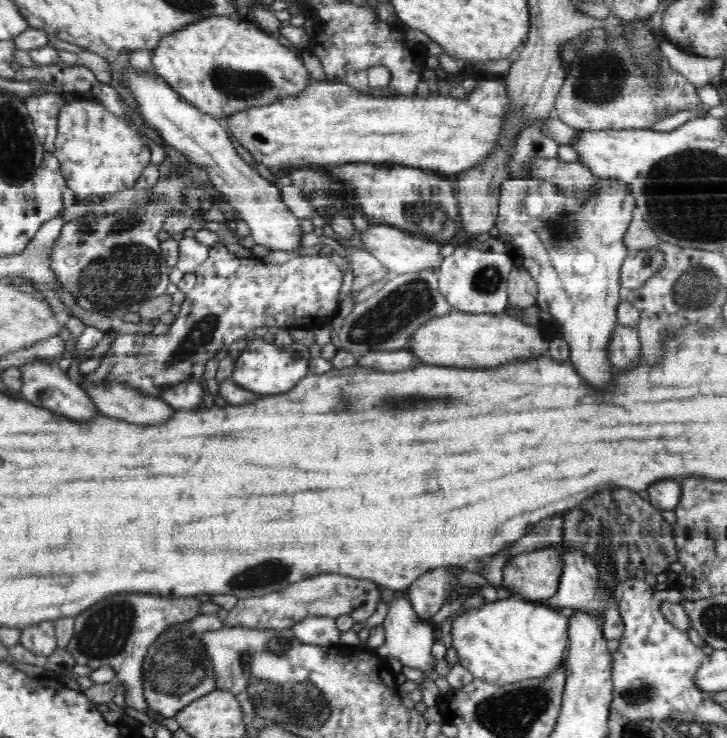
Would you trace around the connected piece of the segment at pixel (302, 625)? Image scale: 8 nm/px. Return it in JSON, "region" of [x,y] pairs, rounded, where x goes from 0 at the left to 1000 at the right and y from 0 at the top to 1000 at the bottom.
{"region":[[[450,835],[421,836],[409,843],[402,851],[406,863],[424,873],[450,873],[468,870],[468,852],[462,841]]]}

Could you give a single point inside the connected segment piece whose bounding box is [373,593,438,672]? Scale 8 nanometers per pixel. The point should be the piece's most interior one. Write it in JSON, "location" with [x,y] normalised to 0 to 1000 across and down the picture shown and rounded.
{"location":[560,863]}

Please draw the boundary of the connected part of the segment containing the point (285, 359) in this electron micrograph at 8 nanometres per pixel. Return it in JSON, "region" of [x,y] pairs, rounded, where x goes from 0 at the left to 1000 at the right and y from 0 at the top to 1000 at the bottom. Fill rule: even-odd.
{"region":[[[347,454],[338,472],[325,485],[318,514],[327,523],[355,534],[396,531],[424,507],[424,493],[429,485],[425,472],[415,466],[403,465],[402,469],[384,472],[376,465],[366,466],[358,457]]]}

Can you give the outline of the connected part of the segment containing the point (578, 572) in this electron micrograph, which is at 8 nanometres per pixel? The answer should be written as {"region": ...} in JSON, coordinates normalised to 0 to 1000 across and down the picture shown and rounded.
{"region":[[[765,741],[769,752],[774,755],[773,785],[765,805],[747,814],[755,822],[787,824],[792,828],[806,828],[809,833],[820,833],[831,850],[831,864],[851,867],[858,856],[857,836],[851,831],[851,817],[846,812],[845,798],[835,797],[834,787],[828,785],[823,767],[812,756],[805,756],[798,747],[779,747],[776,741]]]}

